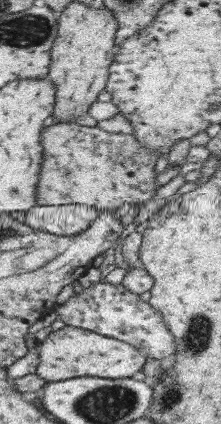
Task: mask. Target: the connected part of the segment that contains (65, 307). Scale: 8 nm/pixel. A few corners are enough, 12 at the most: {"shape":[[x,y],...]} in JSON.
{"shape":[[104,279],[51,311],[65,326],[130,343],[145,357],[175,345],[161,315]]}

